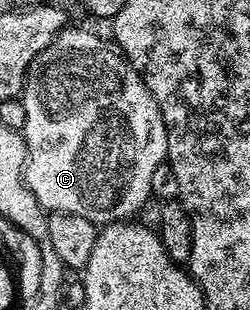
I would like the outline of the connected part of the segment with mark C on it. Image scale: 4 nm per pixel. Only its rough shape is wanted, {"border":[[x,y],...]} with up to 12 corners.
{"border":[[78,27],[31,61],[25,183],[133,220],[167,162],[160,105]]}

